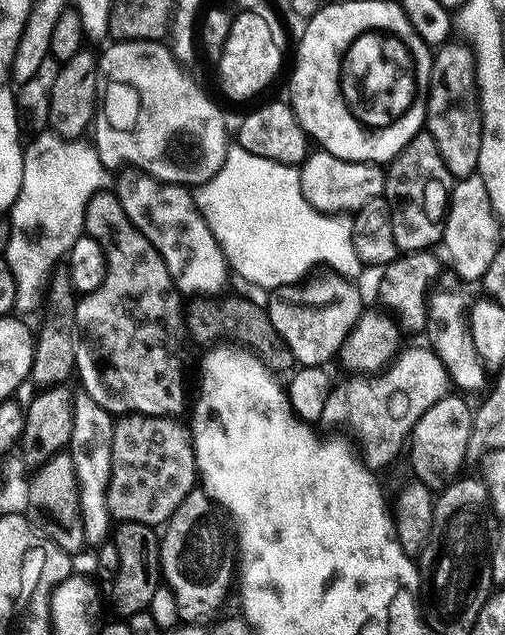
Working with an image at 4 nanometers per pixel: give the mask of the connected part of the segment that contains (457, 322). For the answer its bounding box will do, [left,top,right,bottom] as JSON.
[424,288,488,393]

